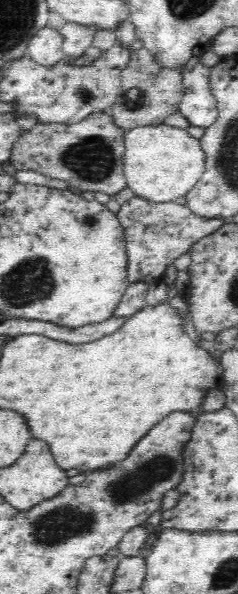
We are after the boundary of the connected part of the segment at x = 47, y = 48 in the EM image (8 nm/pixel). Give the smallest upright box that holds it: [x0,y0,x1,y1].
[26,27,63,65]

